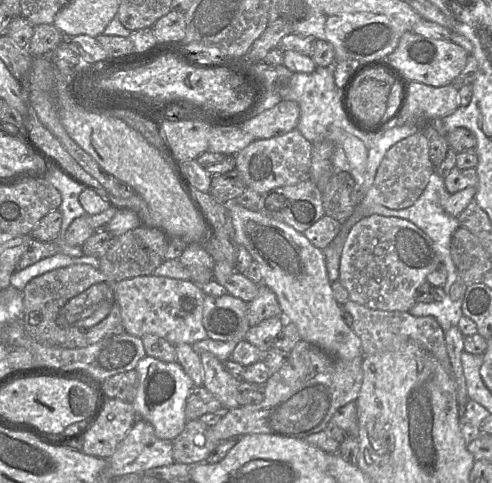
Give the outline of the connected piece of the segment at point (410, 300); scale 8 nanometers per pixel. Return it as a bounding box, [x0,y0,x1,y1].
[338,215,441,311]

